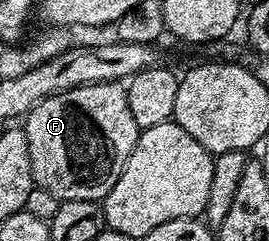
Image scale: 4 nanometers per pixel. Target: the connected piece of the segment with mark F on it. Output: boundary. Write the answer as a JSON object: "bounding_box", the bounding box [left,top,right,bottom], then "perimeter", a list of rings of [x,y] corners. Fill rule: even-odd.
{"bounding_box":[22,82,140,202],"perimeter":[[[95,82],[85,86],[75,86],[61,94],[43,98],[23,119],[22,129],[26,136],[33,183],[46,192],[54,192],[61,202],[70,200],[90,200],[100,202],[118,184],[130,152],[140,139],[140,126],[134,124],[130,113],[130,100],[124,82]]]}

